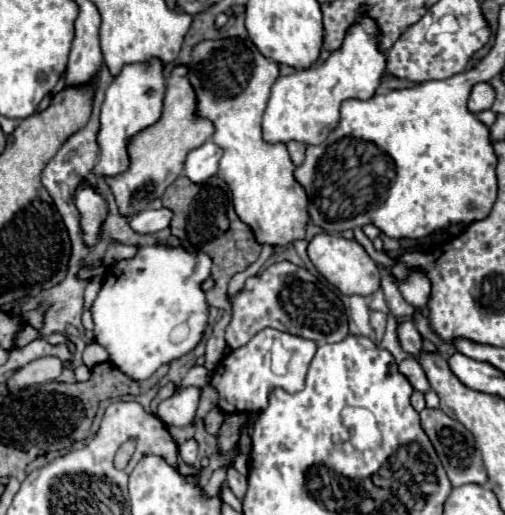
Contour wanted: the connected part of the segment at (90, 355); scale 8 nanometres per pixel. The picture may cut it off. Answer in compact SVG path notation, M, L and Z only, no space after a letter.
M97 343L87 345L87 349L83 351L83 361L85 361L87 367L95 367L97 363L103 363L103 361L107 361L107 359L109 359L107 351L105 351L101 345L97 345Z

